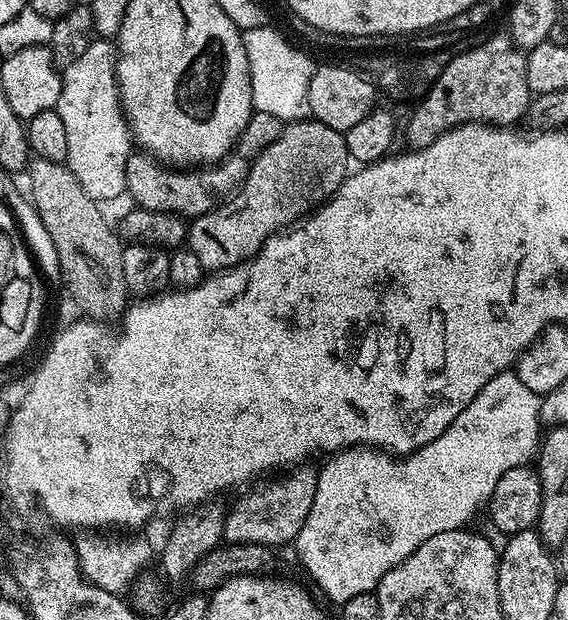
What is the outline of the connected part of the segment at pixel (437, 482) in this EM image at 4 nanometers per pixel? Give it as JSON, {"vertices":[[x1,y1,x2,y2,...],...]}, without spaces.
{"vertices":[[513,371,498,373,496,377,489,379,489,383,485,383,485,387,481,387,481,391,477,391,475,398,465,407,465,411,461,411,461,415,457,415,457,419,453,419,453,423,444,433,437,435,437,439,433,439,433,443,421,447,415,453,406,454,399,460,386,452,370,447,355,447,350,451,340,451,334,454,328,460,331,462,323,470,321,468,318,470,315,478,317,491,313,495,313,507,309,507,309,519,305,519,305,527,301,527,301,531,295,536,293,542,293,550,295,549,296,555,299,556,304,571,315,580,316,587,329,600,335,601,334,603,342,603,353,599,353,595,378,590,379,580,390,569,401,564,406,557,413,555,413,551,417,551,417,547,421,547,421,543,425,543,425,539,433,539,433,535,441,535,441,531,464,528,468,524,466,521,478,509,480,512,486,506,487,500,491,498,493,487,497,487,497,479,501,479,501,475,505,475,505,471,513,471,513,467,526,465,536,456,541,440,540,404,540,394,529,391,529,387,525,387,525,383,521,383,521,379]]}

